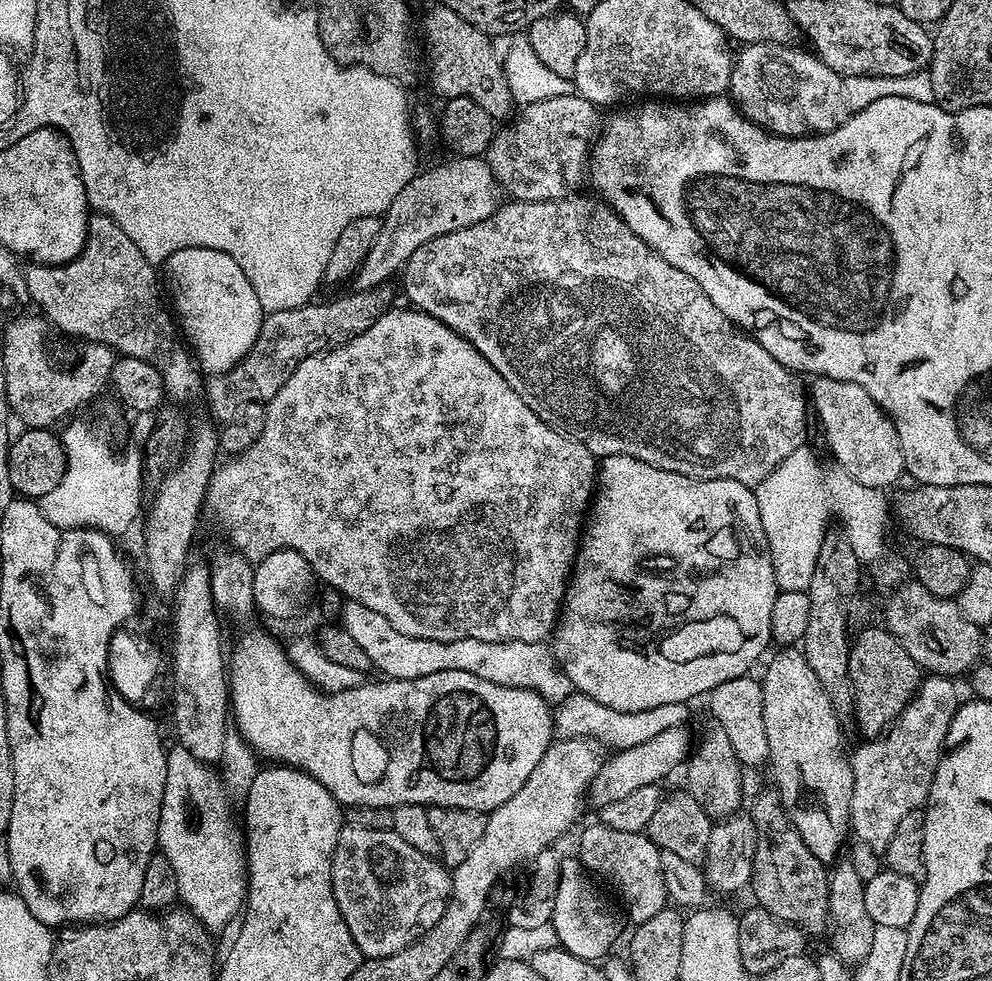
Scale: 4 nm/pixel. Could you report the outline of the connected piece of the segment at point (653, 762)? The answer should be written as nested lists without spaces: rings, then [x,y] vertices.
[[[681,726],[679,728],[671,728],[670,730],[662,730],[662,734],[655,735],[654,738],[650,738],[648,742],[642,742],[641,745],[638,746],[630,746],[629,748],[622,748],[611,753],[612,756],[603,761],[601,763],[600,769],[598,770],[598,774],[594,774],[594,778],[592,779],[592,784],[590,787],[590,800],[592,796],[592,800],[594,802],[593,805],[599,806],[601,804],[609,804],[610,802],[618,802],[618,798],[626,798],[626,794],[634,794],[634,790],[639,790],[641,786],[650,786],[651,784],[660,784],[663,781],[663,776],[668,776],[672,771],[679,769],[681,765],[683,765],[684,761],[688,759],[690,755],[690,743],[688,744],[688,732],[687,727]]]

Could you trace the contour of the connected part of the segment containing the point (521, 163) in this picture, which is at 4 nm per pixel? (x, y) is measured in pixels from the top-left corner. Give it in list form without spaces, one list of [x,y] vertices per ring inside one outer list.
[[[579,94],[548,98],[545,101],[523,105],[508,122],[512,124],[505,123],[503,125],[505,128],[501,132],[499,129],[488,144],[486,159],[497,185],[507,195],[509,192],[512,195],[509,197],[516,202],[564,200],[567,196],[579,193],[580,183],[583,180],[585,183],[586,180],[586,169],[590,164],[590,149],[602,124],[602,118],[596,112],[598,112],[597,105],[591,104]]]

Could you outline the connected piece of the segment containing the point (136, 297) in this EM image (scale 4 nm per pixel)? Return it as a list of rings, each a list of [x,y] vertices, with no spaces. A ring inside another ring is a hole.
[[[103,214],[89,215],[84,249],[70,262],[32,264],[29,269],[24,272],[26,296],[41,308],[37,309],[49,325],[57,324],[66,335],[81,336],[81,341],[105,344],[120,356],[142,358],[142,362],[150,362],[150,366],[162,374],[165,393],[171,399],[173,396],[176,400],[188,400],[195,392],[197,395],[201,391],[202,373],[178,335],[173,313],[166,304],[164,309],[160,301],[157,269],[144,257],[142,250],[138,250],[138,246],[134,246],[134,242],[122,234],[122,230],[110,217]]]

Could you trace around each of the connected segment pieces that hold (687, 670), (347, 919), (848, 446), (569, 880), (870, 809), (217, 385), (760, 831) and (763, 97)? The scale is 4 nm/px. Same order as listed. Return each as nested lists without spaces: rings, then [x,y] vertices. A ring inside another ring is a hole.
[[[605,456],[599,461],[596,473],[594,488],[594,499],[590,504],[590,511],[586,516],[586,523],[583,525],[580,542],[576,550],[576,562],[572,566],[572,571],[568,578],[568,587],[564,589],[564,603],[560,605],[560,615],[557,619],[555,629],[550,637],[550,647],[555,661],[564,674],[572,683],[575,691],[586,694],[594,698],[594,702],[602,702],[602,706],[610,706],[610,710],[622,710],[623,712],[637,712],[638,710],[654,710],[654,706],[663,704],[688,704],[695,696],[707,697],[709,692],[713,692],[722,682],[728,682],[730,678],[738,678],[749,671],[748,667],[763,654],[769,651],[768,644],[773,643],[772,631],[770,630],[770,613],[774,610],[774,598],[777,594],[776,579],[774,578],[774,566],[770,558],[770,550],[766,542],[766,534],[762,530],[762,522],[758,514],[758,504],[756,502],[755,491],[749,485],[733,480],[697,480],[695,476],[683,476],[670,470],[655,468],[652,464],[647,464],[641,460],[635,460],[629,456]]]
[[[341,827],[332,850],[332,898],[361,957],[369,960],[398,954],[422,938],[442,918],[452,898],[449,869],[384,828]]]
[[[822,376],[811,383],[810,404],[815,419],[817,416],[824,427],[828,448],[832,451],[831,459],[845,468],[850,478],[862,482],[862,486],[888,490],[899,476],[905,475],[904,455],[891,418],[876,405],[870,394],[866,394],[866,390],[862,390],[862,386],[854,382]]]
[[[565,855],[560,862],[560,877],[550,923],[556,931],[556,943],[559,947],[578,958],[596,962],[599,961],[599,956],[604,956],[611,950],[612,943],[616,940],[616,916],[608,909],[607,902],[600,897],[599,890],[592,883],[593,877],[584,871],[579,859],[575,855]]]
[[[928,674],[923,677],[922,684],[880,735],[865,739],[865,744],[850,752],[850,832],[859,843],[870,846],[870,850],[880,848],[884,852],[890,842],[889,836],[880,832],[880,824],[872,824],[876,816],[896,816],[896,820],[902,822],[906,814],[917,811],[927,801],[934,770],[944,747],[944,729],[958,707],[956,688],[952,685],[955,683],[950,682],[949,677]]]
[[[387,282],[365,292],[348,290],[345,296],[336,296],[325,304],[309,302],[294,310],[267,313],[247,354],[222,374],[207,377],[202,397],[208,403],[213,418],[223,422],[229,420],[238,406],[272,400],[303,360],[336,348],[374,326],[376,319],[393,307],[392,286]]]
[[[775,787],[764,788],[752,800],[752,805],[747,805],[747,815],[751,816],[756,831],[756,849],[754,850],[754,866],[752,867],[752,879],[750,892],[756,895],[755,903],[764,908],[774,919],[790,924],[800,929],[809,937],[816,936],[820,931],[827,929],[830,924],[828,915],[828,874],[829,869],[825,861],[819,860],[802,842],[798,830],[788,821],[786,810],[782,806],[782,798],[776,792]]]
[[[746,44],[732,62],[732,77],[728,83],[730,99],[744,115],[773,136],[818,136],[829,132],[847,120],[850,109],[846,102],[844,77],[823,64],[811,51],[799,52],[796,46],[783,44]]]

